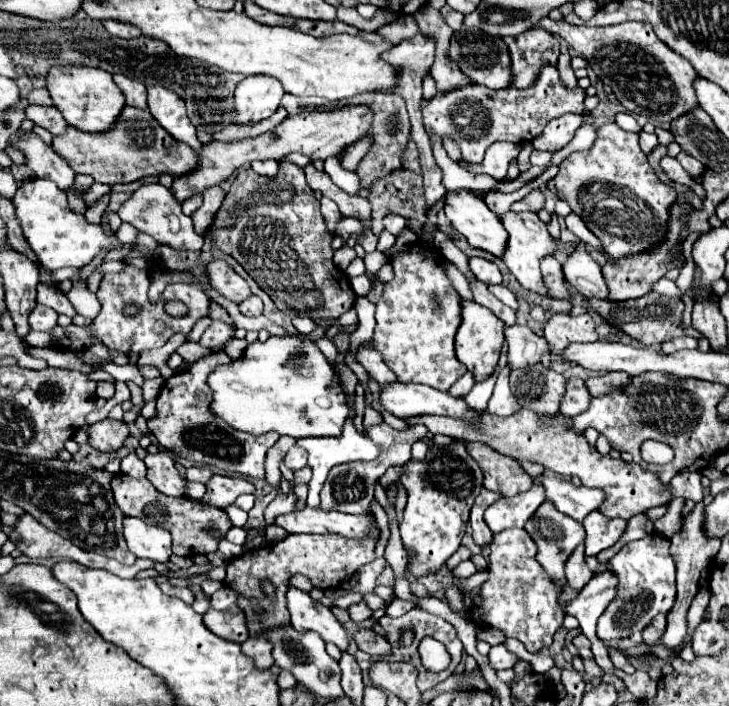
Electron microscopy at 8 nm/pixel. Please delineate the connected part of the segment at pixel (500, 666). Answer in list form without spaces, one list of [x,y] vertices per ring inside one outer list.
[[[493,646],[489,652],[489,660],[495,670],[507,670],[513,668],[519,658],[513,652],[509,652],[505,646]]]

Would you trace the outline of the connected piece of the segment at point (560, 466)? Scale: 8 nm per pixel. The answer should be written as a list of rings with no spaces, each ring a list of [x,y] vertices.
[[[523,408],[509,418],[483,412],[479,428],[447,416],[417,416],[417,418],[407,418],[405,422],[411,426],[425,424],[431,434],[445,434],[451,438],[461,438],[465,442],[481,440],[481,442],[487,442],[497,452],[511,456],[519,462],[539,462],[545,468],[553,470],[555,474],[561,474],[567,478],[577,476],[583,482],[583,486],[605,490],[605,502],[599,506],[599,512],[609,518],[629,520],[635,514],[641,514],[655,506],[665,506],[671,502],[669,486],[663,484],[657,474],[643,470],[635,462],[623,462],[621,458],[615,460],[611,456],[601,456],[597,448],[585,440],[585,436],[575,434],[573,426],[569,426],[569,416],[561,416],[561,414],[543,416]]]

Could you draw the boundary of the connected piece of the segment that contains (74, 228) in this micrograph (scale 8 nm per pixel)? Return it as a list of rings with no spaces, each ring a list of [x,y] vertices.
[[[35,178],[25,182],[17,190],[13,204],[15,204],[17,218],[21,222],[23,234],[45,270],[57,270],[63,266],[83,268],[99,252],[111,252],[111,250],[123,248],[117,236],[107,236],[101,226],[89,224],[81,214],[73,214],[67,208],[67,194],[59,190],[51,180]]]

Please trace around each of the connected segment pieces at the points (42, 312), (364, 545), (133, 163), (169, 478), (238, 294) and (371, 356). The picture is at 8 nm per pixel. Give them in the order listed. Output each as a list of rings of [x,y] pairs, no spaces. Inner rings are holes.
[[[37,304],[37,308],[29,316],[29,324],[31,330],[53,330],[53,326],[57,326],[57,312]]]
[[[373,532],[369,538],[357,542],[357,540],[345,540],[345,538],[335,536],[335,534],[329,534],[329,536],[289,534],[281,542],[275,542],[275,544],[257,548],[257,550],[247,550],[237,560],[231,560],[227,564],[225,586],[229,586],[231,590],[237,590],[237,594],[241,594],[241,598],[257,598],[261,604],[265,602],[267,606],[271,606],[271,604],[259,590],[259,582],[263,578],[269,578],[277,586],[277,594],[275,594],[277,602],[275,602],[275,606],[283,604],[285,590],[289,588],[289,578],[293,574],[307,576],[311,580],[311,584],[315,588],[321,588],[321,590],[337,588],[339,584],[349,580],[349,576],[353,576],[361,564],[367,564],[367,562],[375,560],[373,548],[377,544],[377,536],[379,534]]]
[[[125,106],[117,124],[103,134],[87,134],[69,126],[63,136],[53,138],[53,150],[57,150],[57,154],[69,162],[73,172],[89,174],[95,178],[95,182],[109,186],[129,184],[161,174],[171,174],[177,178],[181,174],[189,174],[189,170],[197,170],[199,162],[199,154],[183,142],[173,142],[173,138],[169,138],[169,134],[157,126],[157,120],[153,120],[149,110],[139,110],[133,106]]]
[[[165,452],[147,454],[145,464],[147,464],[147,478],[159,492],[167,496],[183,496],[185,480],[179,476],[175,460],[169,454]]]
[[[211,260],[205,266],[205,274],[209,278],[209,284],[229,300],[243,302],[251,296],[249,284],[225,260]]]
[[[363,344],[363,346],[359,348],[359,352],[357,352],[357,358],[359,358],[359,364],[361,364],[371,376],[375,376],[381,386],[385,386],[385,384],[397,380],[395,374],[389,370],[389,366],[385,366],[381,354],[379,354],[377,350],[373,350],[373,346]]]

